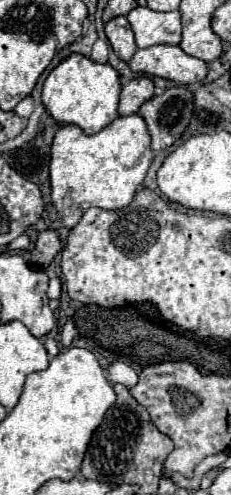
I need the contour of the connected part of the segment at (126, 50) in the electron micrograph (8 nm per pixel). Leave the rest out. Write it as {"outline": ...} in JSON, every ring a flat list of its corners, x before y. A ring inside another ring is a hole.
{"outline":[[117,16,117,18,109,20,109,22,105,24,105,34,107,34,109,42,111,42,113,52,115,52,121,60,129,62,131,56,135,54,137,46,135,46,135,36,133,36,133,30,131,30,127,18,125,18,125,16]]}

